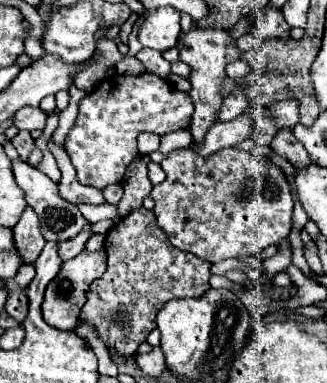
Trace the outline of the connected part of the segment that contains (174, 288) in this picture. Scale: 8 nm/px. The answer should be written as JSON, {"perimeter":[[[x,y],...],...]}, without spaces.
{"perimeter":[[[138,208],[124,216],[108,234],[104,250],[108,254],[108,268],[106,272],[90,284],[90,290],[86,294],[86,304],[82,306],[80,320],[86,320],[96,326],[100,338],[108,348],[116,348],[122,356],[136,354],[136,348],[140,342],[146,340],[146,336],[156,328],[156,310],[172,298],[200,298],[210,288],[210,262],[190,254],[176,250],[168,244],[166,234],[156,226],[156,214],[146,208]]]}

